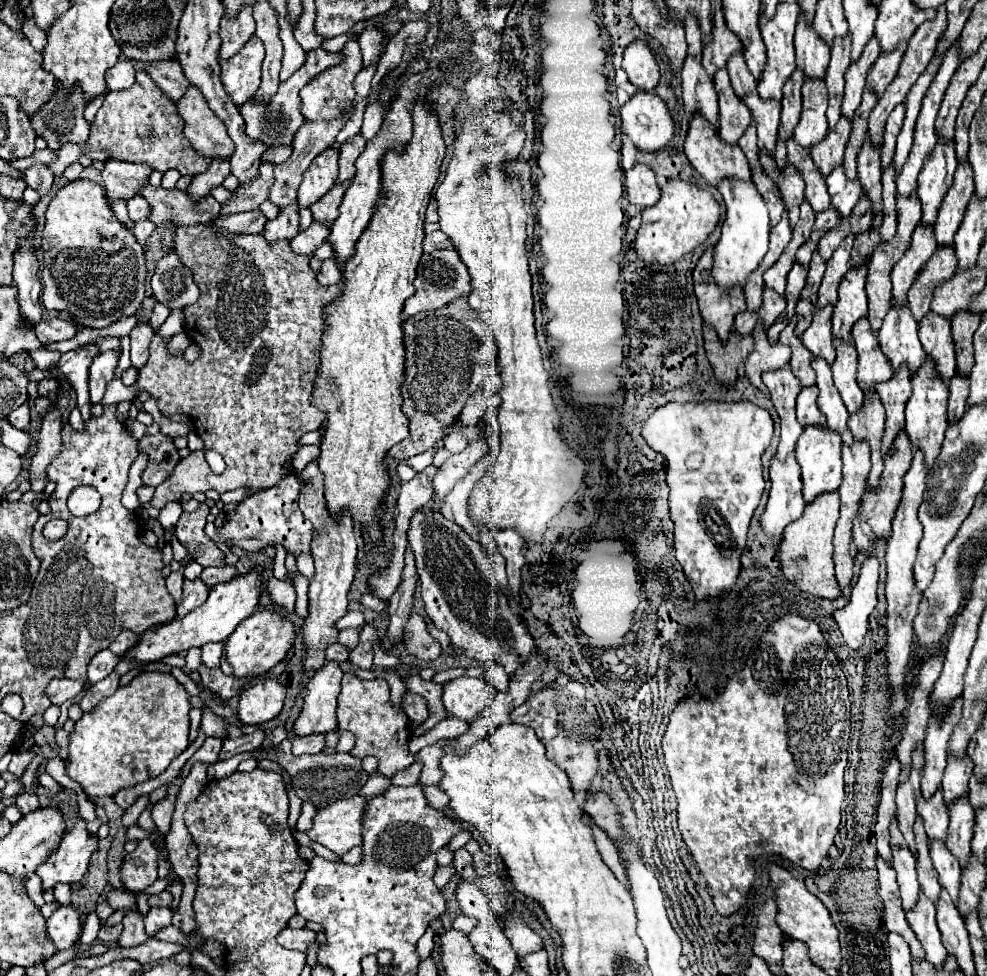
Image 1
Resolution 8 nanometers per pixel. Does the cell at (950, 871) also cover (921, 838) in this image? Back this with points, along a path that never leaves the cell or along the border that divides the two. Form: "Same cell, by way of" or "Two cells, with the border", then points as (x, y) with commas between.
Two cells, with the border (930, 841), (930, 858), (932, 859), (932, 864), (934, 865), (937, 875), (939, 876), (939, 881), (942, 888)

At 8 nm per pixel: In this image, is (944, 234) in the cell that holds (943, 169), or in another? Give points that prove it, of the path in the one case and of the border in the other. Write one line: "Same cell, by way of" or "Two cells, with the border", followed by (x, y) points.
Two cells, with the border (933, 227), (936, 223), (936, 218), (939, 216), (940, 204), (943, 204), (944, 196), (947, 196), (948, 190), (952, 187), (953, 177), (960, 162)

